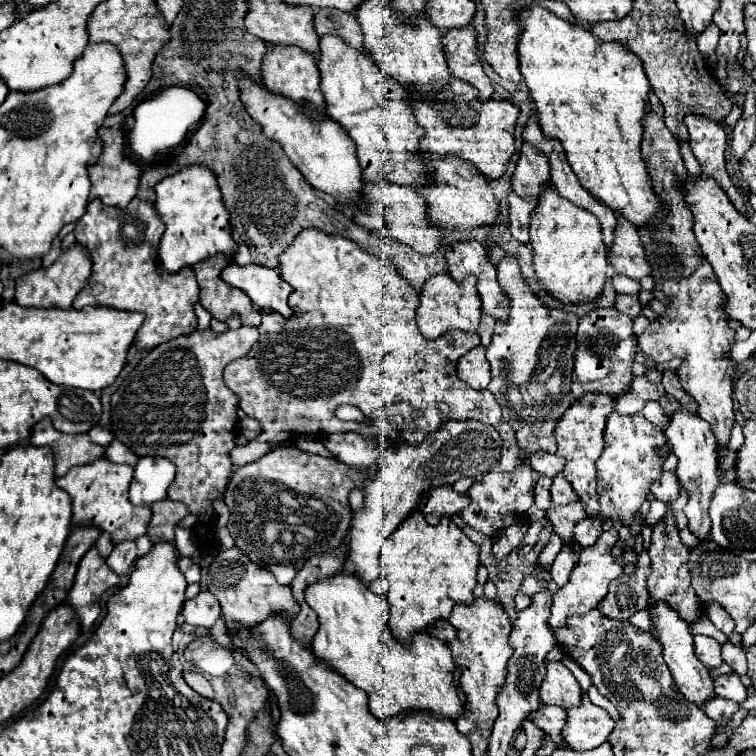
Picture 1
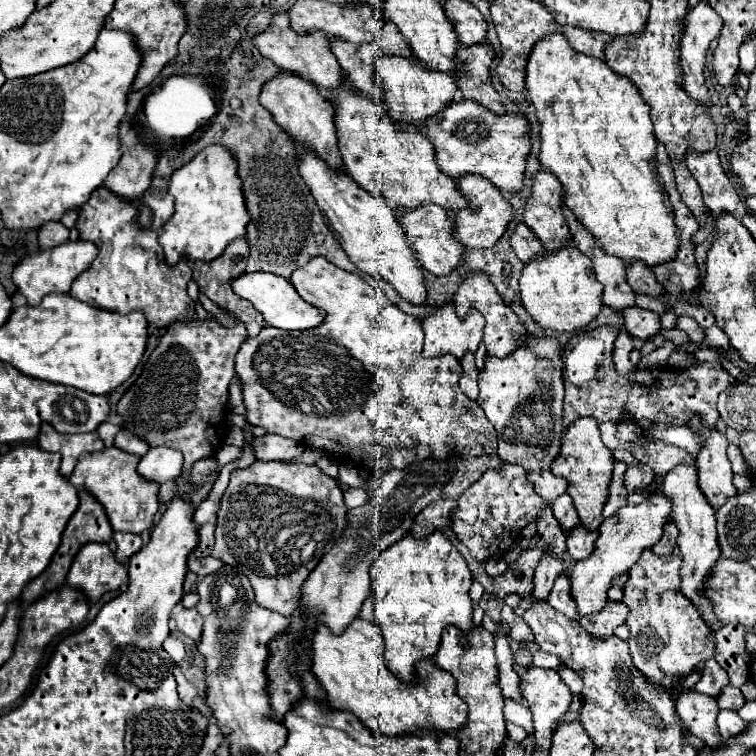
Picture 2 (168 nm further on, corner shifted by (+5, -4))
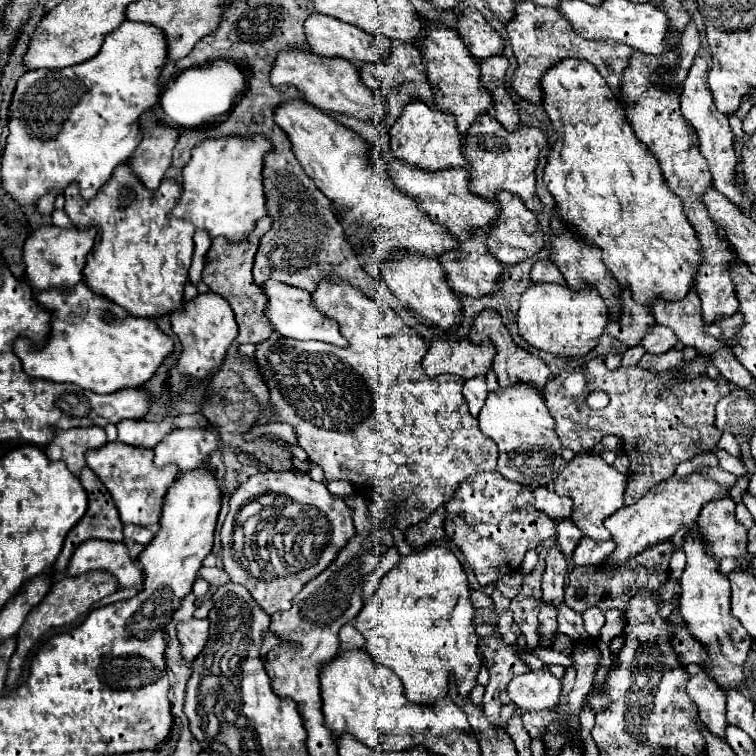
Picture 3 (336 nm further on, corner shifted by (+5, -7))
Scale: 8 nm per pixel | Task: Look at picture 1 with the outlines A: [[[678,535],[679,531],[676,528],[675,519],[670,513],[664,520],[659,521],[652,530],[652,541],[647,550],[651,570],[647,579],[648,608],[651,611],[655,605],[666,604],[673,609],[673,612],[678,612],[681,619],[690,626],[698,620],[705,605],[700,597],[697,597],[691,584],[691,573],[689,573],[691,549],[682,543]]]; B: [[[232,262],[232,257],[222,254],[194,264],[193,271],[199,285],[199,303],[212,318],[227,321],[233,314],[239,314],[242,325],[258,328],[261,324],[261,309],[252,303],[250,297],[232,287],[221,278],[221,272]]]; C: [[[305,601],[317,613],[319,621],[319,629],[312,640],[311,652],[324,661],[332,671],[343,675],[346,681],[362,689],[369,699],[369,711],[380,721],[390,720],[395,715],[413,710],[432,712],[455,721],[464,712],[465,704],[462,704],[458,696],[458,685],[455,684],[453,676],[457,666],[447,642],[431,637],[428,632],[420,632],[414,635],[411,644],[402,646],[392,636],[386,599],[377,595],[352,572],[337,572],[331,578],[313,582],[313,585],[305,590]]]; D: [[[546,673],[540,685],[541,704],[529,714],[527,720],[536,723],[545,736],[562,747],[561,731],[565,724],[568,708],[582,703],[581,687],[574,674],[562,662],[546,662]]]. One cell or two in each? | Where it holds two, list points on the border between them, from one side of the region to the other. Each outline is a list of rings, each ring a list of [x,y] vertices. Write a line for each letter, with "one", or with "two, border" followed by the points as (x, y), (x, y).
A: one
B: one
C: one
D: two, border (541, 704), (556, 704), (565, 710)

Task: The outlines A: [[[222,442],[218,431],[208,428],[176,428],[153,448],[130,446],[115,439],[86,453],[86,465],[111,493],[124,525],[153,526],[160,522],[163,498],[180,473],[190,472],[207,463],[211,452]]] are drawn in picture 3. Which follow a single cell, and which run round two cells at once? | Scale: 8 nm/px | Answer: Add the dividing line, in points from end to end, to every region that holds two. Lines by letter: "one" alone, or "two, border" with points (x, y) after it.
A: two, border (153, 448), (153, 461), (157, 465), (161, 466), (173, 462), (180, 472)

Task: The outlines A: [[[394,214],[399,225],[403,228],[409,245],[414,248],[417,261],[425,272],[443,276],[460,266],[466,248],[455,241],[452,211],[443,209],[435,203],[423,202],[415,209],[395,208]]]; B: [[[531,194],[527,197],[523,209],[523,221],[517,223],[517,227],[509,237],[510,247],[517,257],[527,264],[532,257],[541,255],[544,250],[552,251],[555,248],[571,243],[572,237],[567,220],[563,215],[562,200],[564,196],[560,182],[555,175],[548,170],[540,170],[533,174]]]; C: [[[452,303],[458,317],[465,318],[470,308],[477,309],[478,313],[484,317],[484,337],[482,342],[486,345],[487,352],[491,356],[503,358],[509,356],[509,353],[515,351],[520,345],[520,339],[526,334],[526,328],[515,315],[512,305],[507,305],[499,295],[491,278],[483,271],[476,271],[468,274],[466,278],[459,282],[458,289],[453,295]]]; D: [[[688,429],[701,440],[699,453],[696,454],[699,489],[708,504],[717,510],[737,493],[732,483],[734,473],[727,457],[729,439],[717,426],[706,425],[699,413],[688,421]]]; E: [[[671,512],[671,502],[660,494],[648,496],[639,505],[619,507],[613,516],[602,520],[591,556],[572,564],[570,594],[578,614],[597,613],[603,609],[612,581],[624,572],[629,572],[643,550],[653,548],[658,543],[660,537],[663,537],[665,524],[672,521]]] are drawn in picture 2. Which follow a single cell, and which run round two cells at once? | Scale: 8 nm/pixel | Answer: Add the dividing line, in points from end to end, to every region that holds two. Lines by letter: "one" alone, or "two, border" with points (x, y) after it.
A: one
B: two, border (522, 221), (541, 241), (544, 249)
C: one
D: one
E: one

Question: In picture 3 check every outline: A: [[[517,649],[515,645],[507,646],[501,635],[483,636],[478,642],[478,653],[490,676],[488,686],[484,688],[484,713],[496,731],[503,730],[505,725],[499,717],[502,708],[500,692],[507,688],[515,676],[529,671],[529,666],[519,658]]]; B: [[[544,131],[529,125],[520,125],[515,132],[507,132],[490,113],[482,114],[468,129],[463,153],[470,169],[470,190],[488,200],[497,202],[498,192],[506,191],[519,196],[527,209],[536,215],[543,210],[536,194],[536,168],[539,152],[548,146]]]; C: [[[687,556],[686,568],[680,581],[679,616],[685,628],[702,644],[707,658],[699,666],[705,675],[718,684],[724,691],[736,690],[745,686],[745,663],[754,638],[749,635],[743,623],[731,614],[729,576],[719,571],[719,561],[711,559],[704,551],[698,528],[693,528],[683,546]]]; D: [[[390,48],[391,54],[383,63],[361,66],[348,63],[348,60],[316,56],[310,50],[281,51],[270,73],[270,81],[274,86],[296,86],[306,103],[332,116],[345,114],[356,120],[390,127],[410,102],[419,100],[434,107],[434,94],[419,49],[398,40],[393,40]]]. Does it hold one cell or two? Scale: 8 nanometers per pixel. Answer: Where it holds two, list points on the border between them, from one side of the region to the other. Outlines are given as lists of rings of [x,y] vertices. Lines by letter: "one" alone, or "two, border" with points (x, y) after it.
A: one
B: one
C: one
D: two, border (359, 66), (358, 72), (361, 79), (387, 105), (387, 118), (391, 123)

